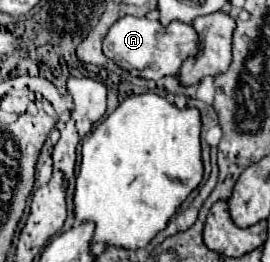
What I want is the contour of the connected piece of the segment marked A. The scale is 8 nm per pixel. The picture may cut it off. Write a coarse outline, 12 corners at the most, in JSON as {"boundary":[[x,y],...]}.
{"boundary":[[124,16],[104,54],[146,80],[198,54],[190,24]]}

